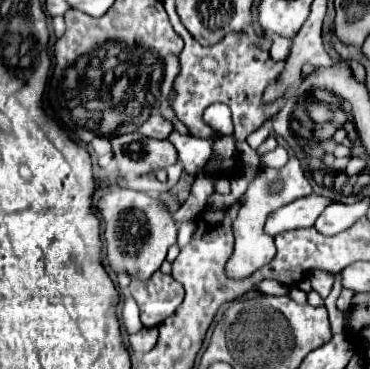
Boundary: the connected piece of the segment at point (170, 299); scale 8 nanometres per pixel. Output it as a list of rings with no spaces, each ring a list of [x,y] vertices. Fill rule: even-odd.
[[[157,270],[149,280],[133,278],[129,292],[141,310],[141,322],[145,328],[159,326],[169,318],[183,302],[185,294],[183,286],[173,280],[171,274],[163,274],[161,270]]]

